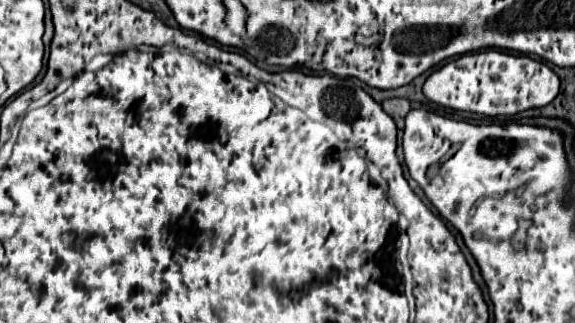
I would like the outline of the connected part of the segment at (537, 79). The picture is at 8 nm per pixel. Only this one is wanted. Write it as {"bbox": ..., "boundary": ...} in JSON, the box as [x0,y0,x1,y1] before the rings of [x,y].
{"bbox":[424,51,558,117],"boundary":[[[480,51],[462,55],[444,67],[436,69],[424,83],[424,95],[444,107],[480,113],[486,117],[516,115],[526,109],[536,109],[552,103],[558,95],[558,75],[538,59],[528,55],[510,55],[500,51]]]}

